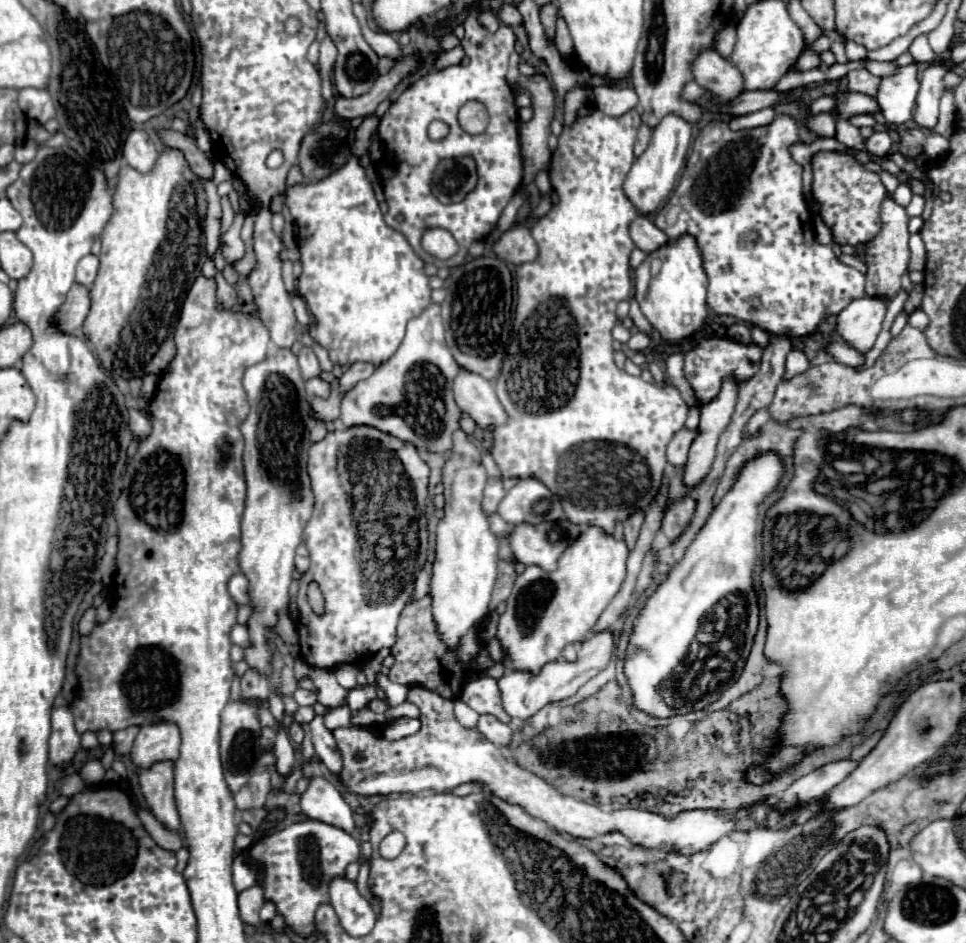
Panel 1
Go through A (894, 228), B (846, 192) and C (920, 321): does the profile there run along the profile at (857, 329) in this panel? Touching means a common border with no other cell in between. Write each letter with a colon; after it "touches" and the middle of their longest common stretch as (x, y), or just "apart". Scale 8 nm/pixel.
A: touches (878, 295)
B: apart
C: apart

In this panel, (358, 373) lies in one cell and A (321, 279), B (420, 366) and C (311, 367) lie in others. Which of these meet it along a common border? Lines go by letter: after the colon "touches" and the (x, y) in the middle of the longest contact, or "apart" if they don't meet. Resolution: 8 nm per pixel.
A: touches (364, 361)
B: touches (360, 380)
C: apart

